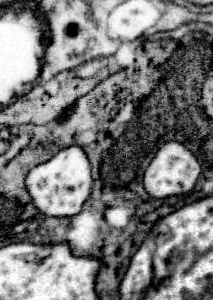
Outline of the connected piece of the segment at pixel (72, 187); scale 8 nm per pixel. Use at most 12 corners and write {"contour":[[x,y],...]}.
{"contour":[[79,145],[33,167],[27,189],[47,217],[73,217],[91,193]]}

